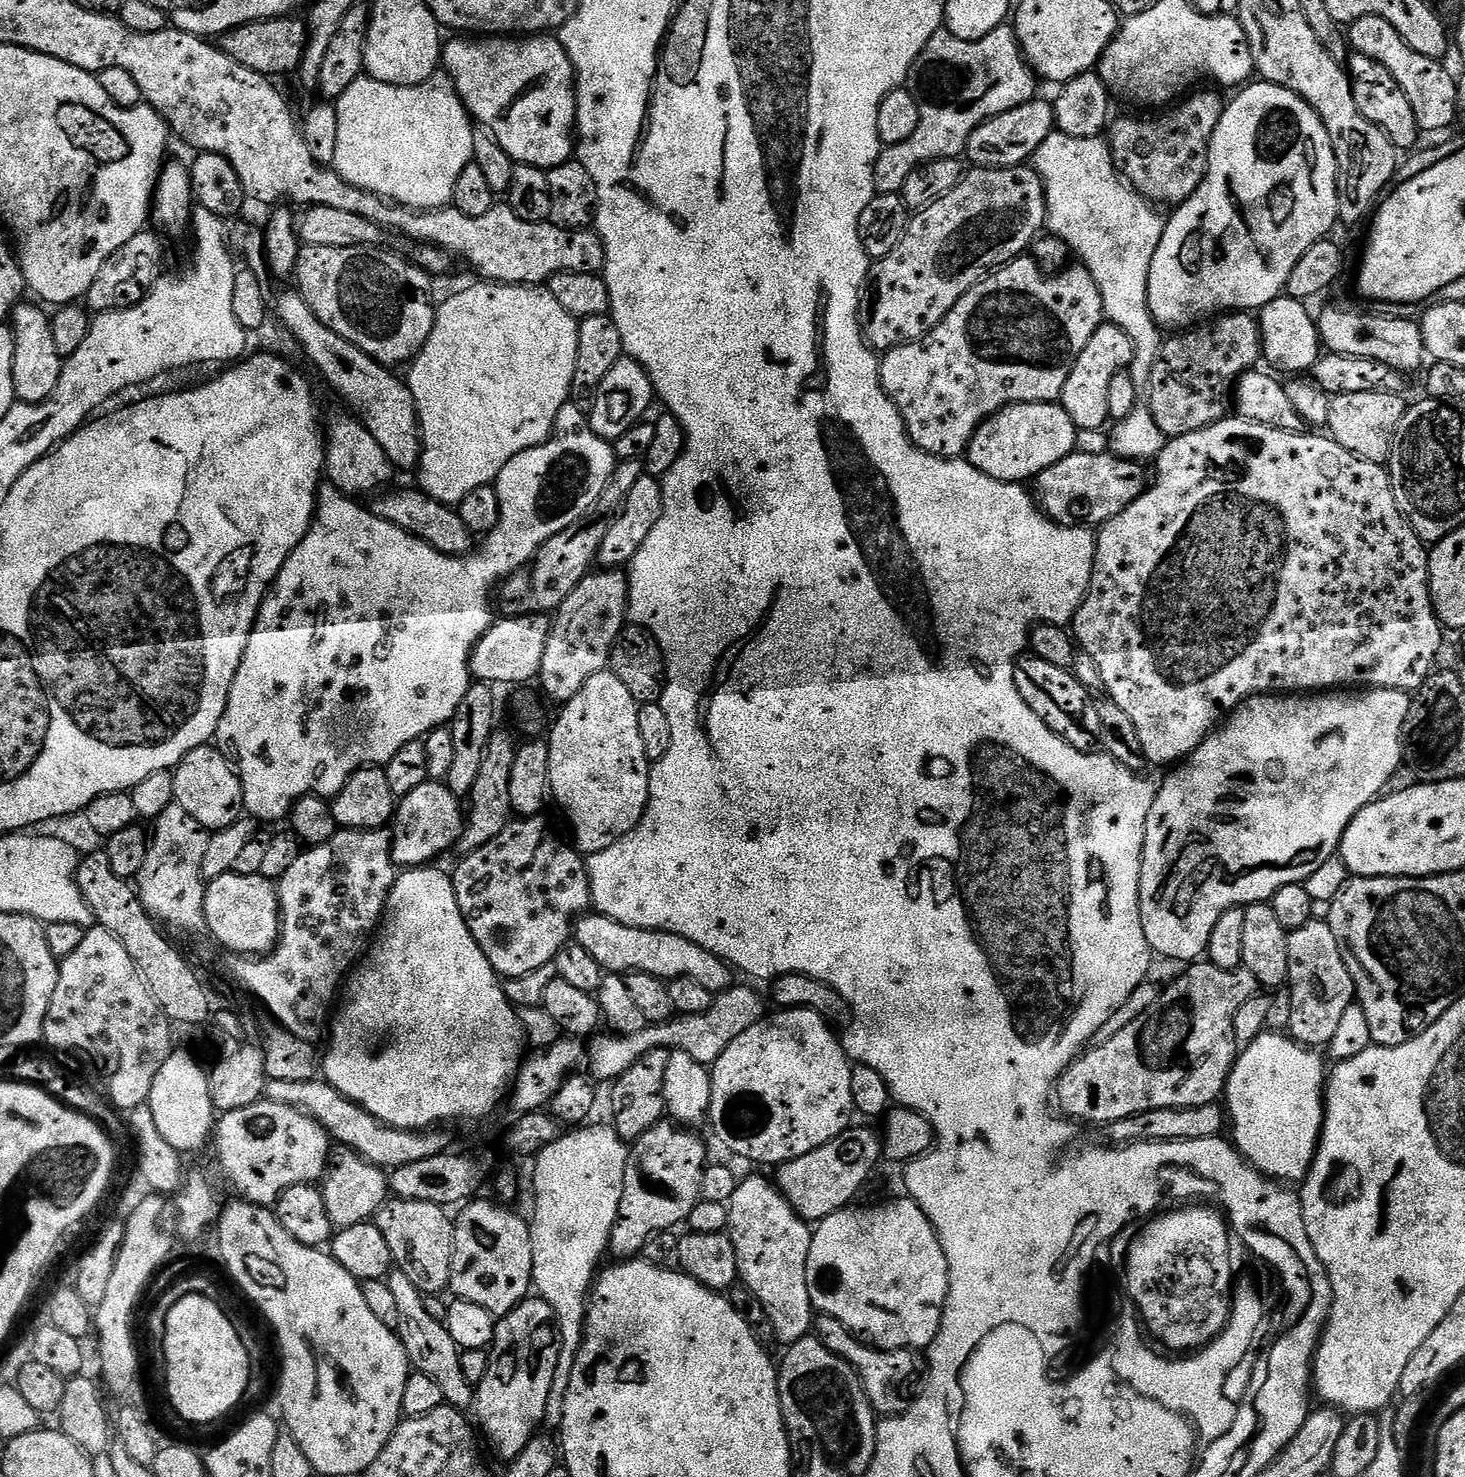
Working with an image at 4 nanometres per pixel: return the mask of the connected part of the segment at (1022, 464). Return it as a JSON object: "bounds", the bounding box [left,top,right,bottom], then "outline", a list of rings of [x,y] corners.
{"bounds":[966,403,1078,484],"outline":[[[1059,403],[1010,404],[976,427],[974,438],[968,443],[966,459],[978,470],[982,470],[982,474],[995,480],[1001,480],[1007,484],[1032,482],[1047,468],[1054,466],[1054,462],[1062,462],[1062,458],[1066,458],[1074,451],[1077,447],[1076,436],[1078,437],[1078,429],[1075,422]]]}

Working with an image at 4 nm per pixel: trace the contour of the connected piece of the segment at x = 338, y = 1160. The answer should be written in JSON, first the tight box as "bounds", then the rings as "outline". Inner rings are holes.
{"bounds":[322,1146,390,1230],"outline":[[[336,1146],[331,1149],[328,1157],[328,1170],[324,1174],[322,1181],[322,1191],[326,1202],[326,1214],[330,1214],[333,1229],[339,1230],[367,1224],[376,1215],[376,1211],[384,1205],[384,1201],[390,1196],[390,1176],[383,1168],[375,1168],[368,1160],[361,1158],[358,1153],[350,1148]]]}

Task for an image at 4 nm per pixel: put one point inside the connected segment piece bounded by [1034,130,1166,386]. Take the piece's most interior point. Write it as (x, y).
(1105, 222)

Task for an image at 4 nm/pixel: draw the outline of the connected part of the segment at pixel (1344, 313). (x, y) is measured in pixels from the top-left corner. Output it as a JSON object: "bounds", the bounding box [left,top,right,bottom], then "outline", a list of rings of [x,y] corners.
{"bounds":[1318,308,1426,374],"outline":[[[1324,308],[1318,314],[1320,343],[1328,352],[1382,362],[1395,372],[1409,374],[1425,367],[1426,353],[1419,323],[1400,316],[1367,316],[1356,308]]]}

